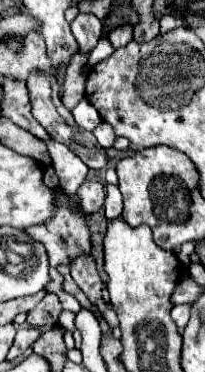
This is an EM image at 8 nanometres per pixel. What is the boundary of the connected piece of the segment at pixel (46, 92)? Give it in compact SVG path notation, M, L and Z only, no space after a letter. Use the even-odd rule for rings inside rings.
M35 71L35 73L29 75L29 79L27 79L27 87L29 87L29 93L31 93L33 117L47 129L47 133L49 133L55 141L67 145L87 167L91 167L91 169L103 169L103 167L109 163L107 153L105 153L105 149L97 143L95 135L89 133L89 131L85 131L85 129L81 129L81 127L77 127L77 123L73 121L71 111L67 111L67 109L63 107L61 95L59 95L59 81L57 81L53 75Z

